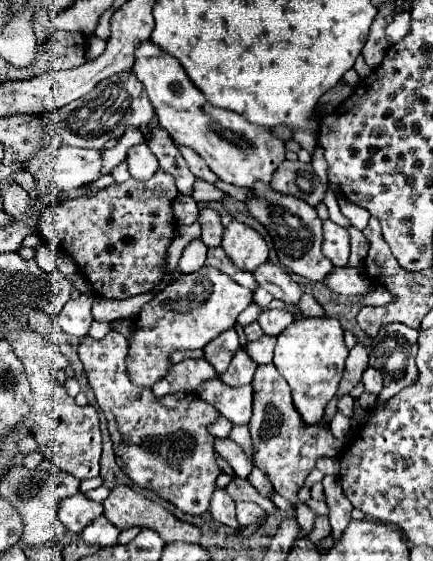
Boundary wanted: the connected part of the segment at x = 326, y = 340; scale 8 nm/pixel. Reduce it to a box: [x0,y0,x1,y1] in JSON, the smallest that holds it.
[273,317,349,425]

